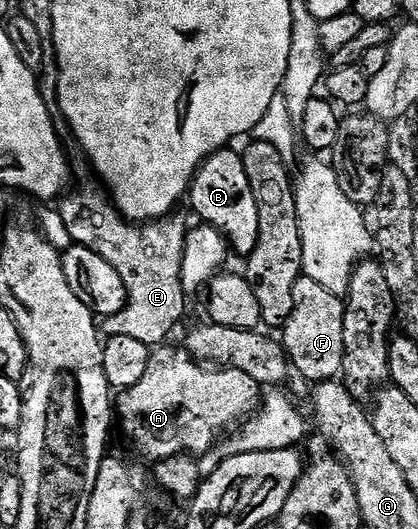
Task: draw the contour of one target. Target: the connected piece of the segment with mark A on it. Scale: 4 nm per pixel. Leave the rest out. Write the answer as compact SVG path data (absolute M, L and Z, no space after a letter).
M159 347L154 350L149 359L149 368L145 371L145 379L141 383L133 383L133 387L122 390L117 397L117 425L123 428L123 433L144 453L147 457L152 457L152 462L169 460L170 457L181 457L184 455L202 455L210 451L215 445L219 444L221 438L228 431L234 430L240 423L247 421L259 409L261 404L261 387L257 379L245 375L245 371L228 369L226 367L208 367L206 364L194 360L186 348L167 349L168 347Z

